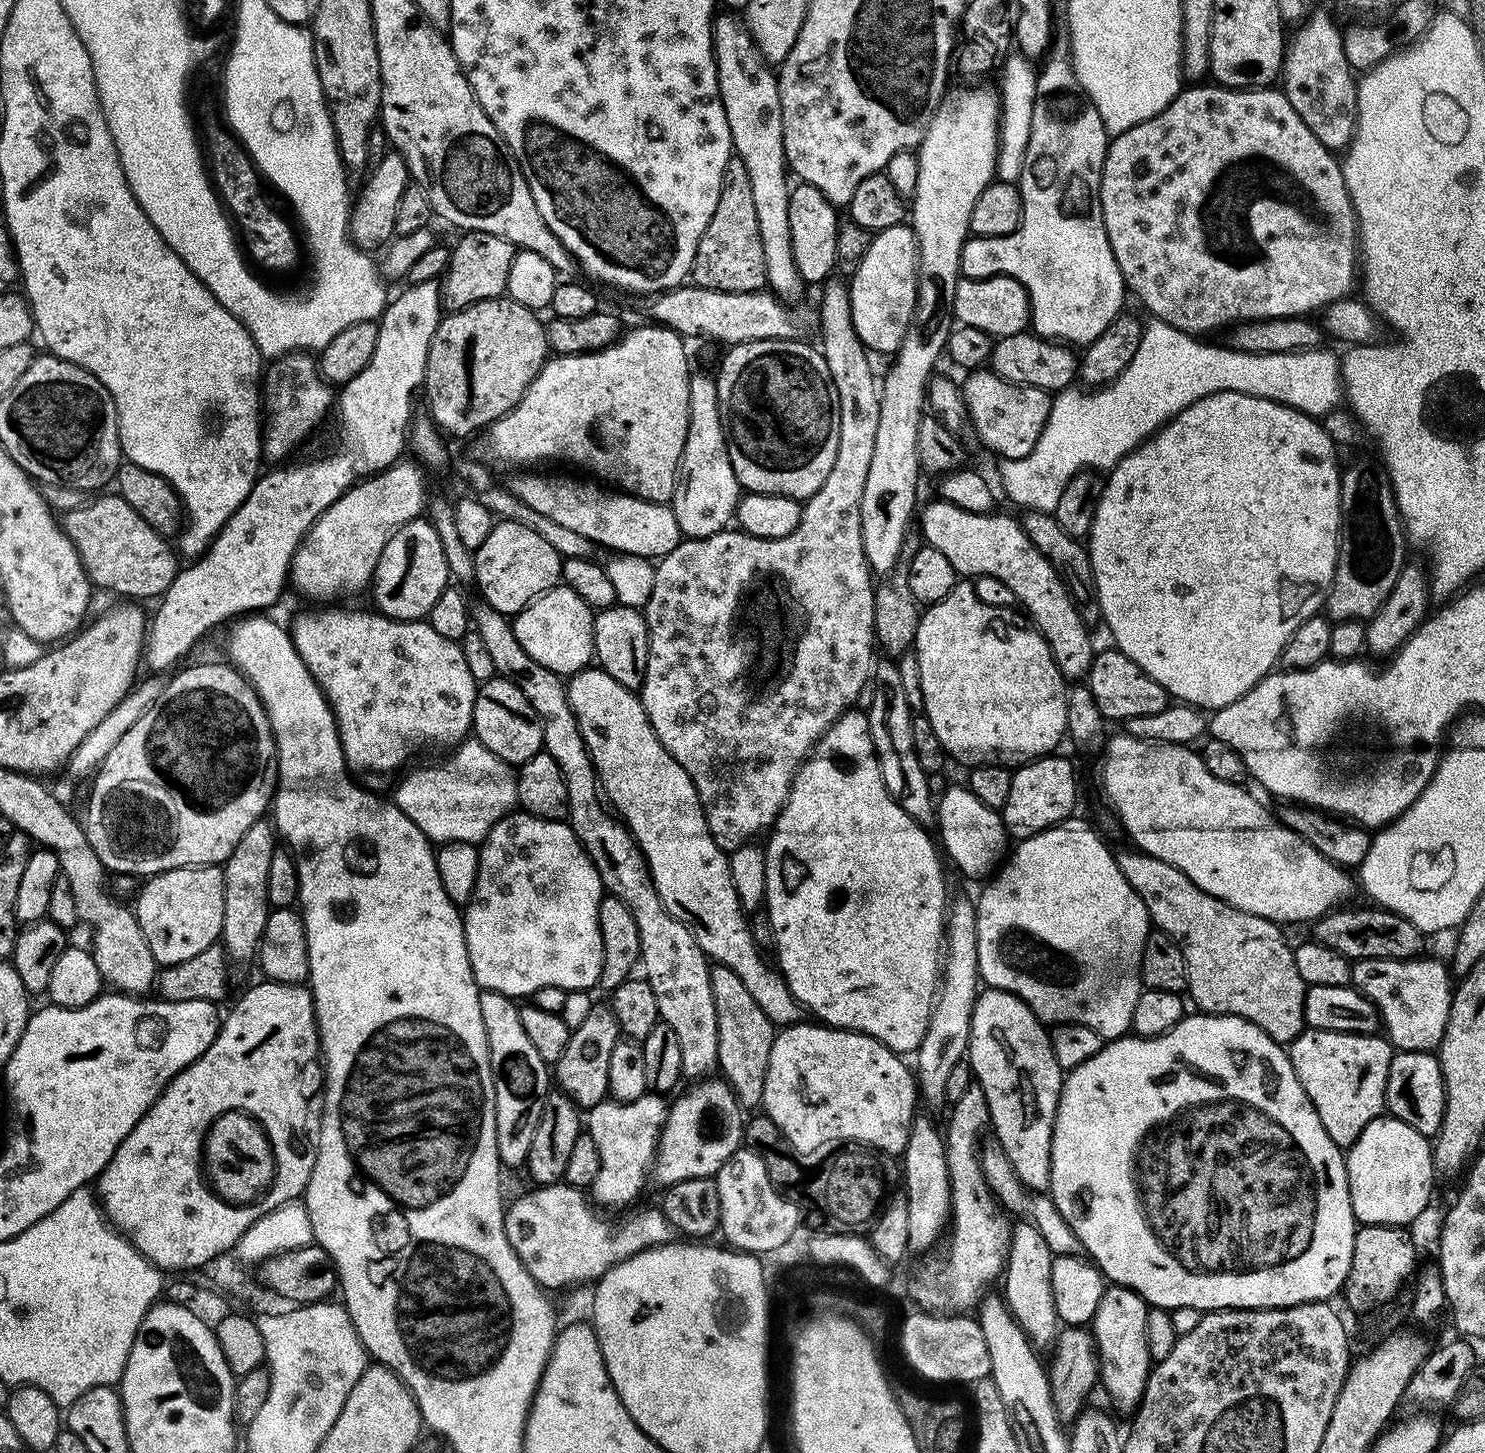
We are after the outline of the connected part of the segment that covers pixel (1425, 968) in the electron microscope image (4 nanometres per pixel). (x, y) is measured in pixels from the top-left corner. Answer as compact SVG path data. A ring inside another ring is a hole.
M1360 958L1352 965L1351 987L1363 992L1376 1005L1387 1039L1393 1049L1401 1052L1435 1053L1444 1037L1450 1014L1454 980L1449 965L1424 959Z

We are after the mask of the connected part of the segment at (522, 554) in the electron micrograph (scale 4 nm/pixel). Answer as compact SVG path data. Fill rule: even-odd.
M501 519L493 523L486 542L476 549L476 584L480 587L483 603L494 606L505 618L515 617L543 592L561 583L562 555L541 533L541 529L520 525L517 521Z

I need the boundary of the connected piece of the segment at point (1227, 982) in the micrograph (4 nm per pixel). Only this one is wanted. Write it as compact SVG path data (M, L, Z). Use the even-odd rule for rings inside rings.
M1139 850L1119 853L1118 866L1140 895L1148 908L1148 919L1159 931L1164 932L1178 946L1182 958L1186 958L1188 975L1187 995L1197 1004L1199 1011L1214 1016L1240 1016L1258 1026L1275 1044L1287 1046L1305 1031L1304 993L1306 985L1298 966L1294 966L1294 948L1284 941L1281 925L1258 914L1238 910L1214 894L1206 894L1193 880L1186 878L1182 870L1170 866L1153 856L1146 856Z

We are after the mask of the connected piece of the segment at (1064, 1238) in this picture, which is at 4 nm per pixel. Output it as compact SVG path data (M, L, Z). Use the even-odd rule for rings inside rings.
M985 1131L977 1141L977 1153L983 1177L992 1195L998 1204L1007 1212L1014 1212L1020 1215L1020 1218L1026 1219L1033 1224L1039 1234L1046 1241L1053 1257L1057 1256L1080 1256L1083 1253L1081 1240L1074 1234L1072 1228L1062 1218L1061 1212L1054 1206L1053 1200L1045 1193L1037 1193L1025 1187L1017 1177L1013 1164L1006 1156L1002 1148L1002 1142L997 1138L993 1131ZM1023 1215L1023 1216L1022 1216Z

